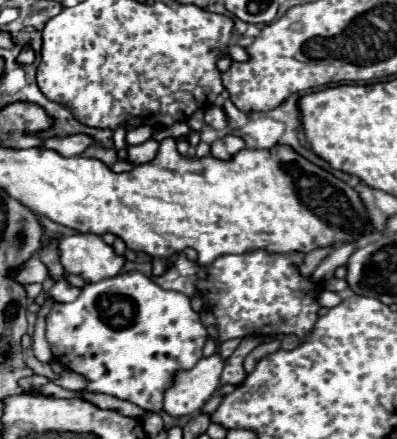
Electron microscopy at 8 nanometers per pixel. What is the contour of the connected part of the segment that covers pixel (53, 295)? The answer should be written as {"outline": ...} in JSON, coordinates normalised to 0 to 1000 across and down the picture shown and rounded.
{"outline":[[[146,640],[136,645],[136,654],[116,667],[116,681],[136,681],[136,686],[151,686],[151,690],[171,690],[171,686],[186,686],[196,672],[202,672],[207,658],[196,654],[181,654],[171,640]]]}

